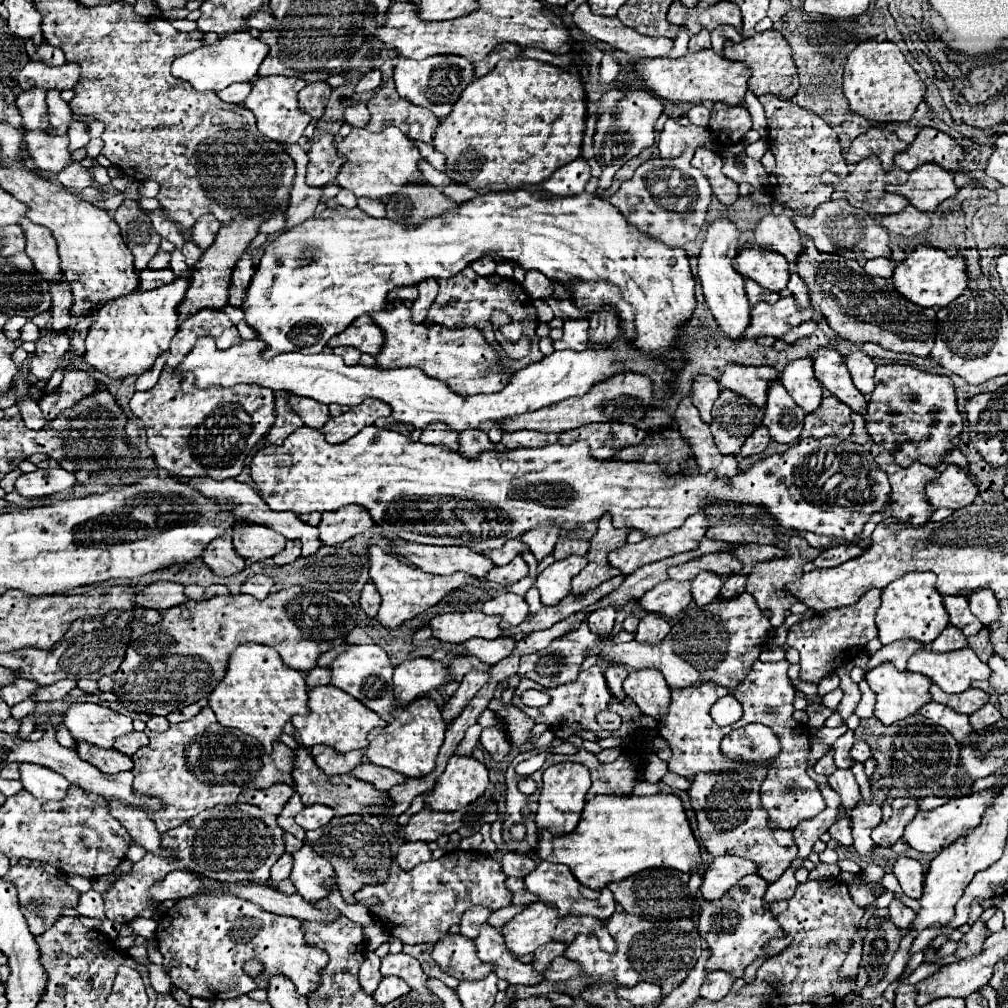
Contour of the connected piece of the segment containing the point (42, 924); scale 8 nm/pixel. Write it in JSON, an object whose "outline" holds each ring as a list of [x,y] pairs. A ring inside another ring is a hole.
{"outline":[[[12,865],[10,871],[4,875],[8,881],[16,883],[18,887],[18,903],[20,909],[26,917],[26,923],[32,931],[32,935],[42,935],[46,933],[60,917],[64,907],[76,907],[80,901],[80,893],[66,885],[66,881],[58,875],[50,875],[42,867],[22,867],[22,865]]]}

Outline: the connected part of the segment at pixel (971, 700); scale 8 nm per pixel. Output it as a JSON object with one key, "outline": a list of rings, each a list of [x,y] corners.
{"outline":[[[932,685],[930,693],[932,693],[932,701],[948,705],[956,713],[966,713],[966,715],[972,715],[974,711],[978,711],[980,707],[984,707],[990,701],[990,695],[982,689],[968,689],[960,695],[950,695],[950,693],[940,691],[940,687]]]}

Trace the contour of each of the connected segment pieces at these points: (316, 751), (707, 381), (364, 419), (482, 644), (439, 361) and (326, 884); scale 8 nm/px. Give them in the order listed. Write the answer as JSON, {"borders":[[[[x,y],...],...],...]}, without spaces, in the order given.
{"borders":[[[[316,745],[310,749],[314,761],[326,775],[342,775],[350,773],[360,761],[362,761],[362,751],[348,751],[348,753],[338,753],[328,745]]],[[[700,375],[700,377],[696,377],[692,391],[694,391],[692,403],[694,403],[696,409],[700,411],[702,421],[704,421],[704,423],[712,423],[710,411],[712,411],[714,401],[716,401],[718,395],[720,395],[718,383],[716,383],[712,377],[708,377],[708,375]]],[[[366,399],[364,403],[350,407],[346,413],[338,417],[330,417],[326,425],[322,427],[322,433],[328,443],[344,443],[346,439],[354,437],[358,431],[362,431],[368,425],[374,425],[378,417],[388,417],[392,409],[388,403],[380,399]]],[[[498,637],[492,641],[470,639],[468,643],[464,643],[464,647],[468,649],[468,655],[476,655],[480,661],[488,665],[496,665],[498,661],[502,661],[512,653],[512,649],[516,647],[516,641],[512,637]]],[[[400,303],[392,311],[384,309],[372,315],[376,325],[384,331],[384,347],[376,357],[378,367],[418,367],[434,379],[446,381],[452,385],[452,391],[460,395],[476,395],[476,393],[496,393],[506,387],[512,371],[506,371],[500,363],[500,355],[486,343],[484,335],[476,327],[466,329],[446,329],[440,325],[412,323],[410,309]]],[[[308,843],[296,853],[292,853],[292,857],[294,869],[290,879],[296,885],[298,893],[308,903],[318,903],[326,899],[336,887],[336,873],[332,865],[324,857],[316,855],[316,851],[312,851]]]]}

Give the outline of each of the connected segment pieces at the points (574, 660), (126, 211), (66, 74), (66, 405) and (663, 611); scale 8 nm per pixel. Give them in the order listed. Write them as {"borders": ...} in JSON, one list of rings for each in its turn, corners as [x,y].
{"borders":[[[[582,621],[582,625],[580,625],[576,631],[572,631],[572,633],[568,633],[568,635],[564,635],[564,637],[552,641],[550,647],[542,649],[542,651],[538,651],[538,653],[532,653],[532,655],[522,655],[522,657],[520,657],[518,677],[520,677],[520,679],[528,677],[528,679],[536,681],[536,683],[542,685],[542,687],[558,687],[558,685],[570,683],[570,681],[574,681],[576,675],[580,673],[580,665],[582,665],[582,661],[584,661],[584,657],[586,657],[588,647],[592,647],[592,645],[596,645],[596,643],[602,643],[602,639],[600,639],[596,633],[592,633],[592,631],[588,629],[588,623],[586,623],[586,621]]],[[[124,199],[124,203],[114,211],[114,221],[120,227],[124,243],[134,255],[136,269],[146,269],[148,261],[156,255],[162,241],[162,237],[154,231],[148,213],[142,211],[136,201]]],[[[30,61],[18,75],[18,85],[26,91],[32,87],[50,91],[50,89],[72,89],[80,79],[80,65],[66,63],[60,67],[48,67],[44,63]]],[[[66,371],[62,383],[59,385],[59,391],[46,395],[44,403],[40,403],[40,409],[48,421],[56,419],[62,411],[74,407],[78,401],[84,397],[92,395],[96,391],[96,379],[92,379],[84,371]]],[[[666,579],[642,595],[640,605],[646,613],[658,613],[662,617],[674,619],[692,603],[690,583],[678,583]]]]}

